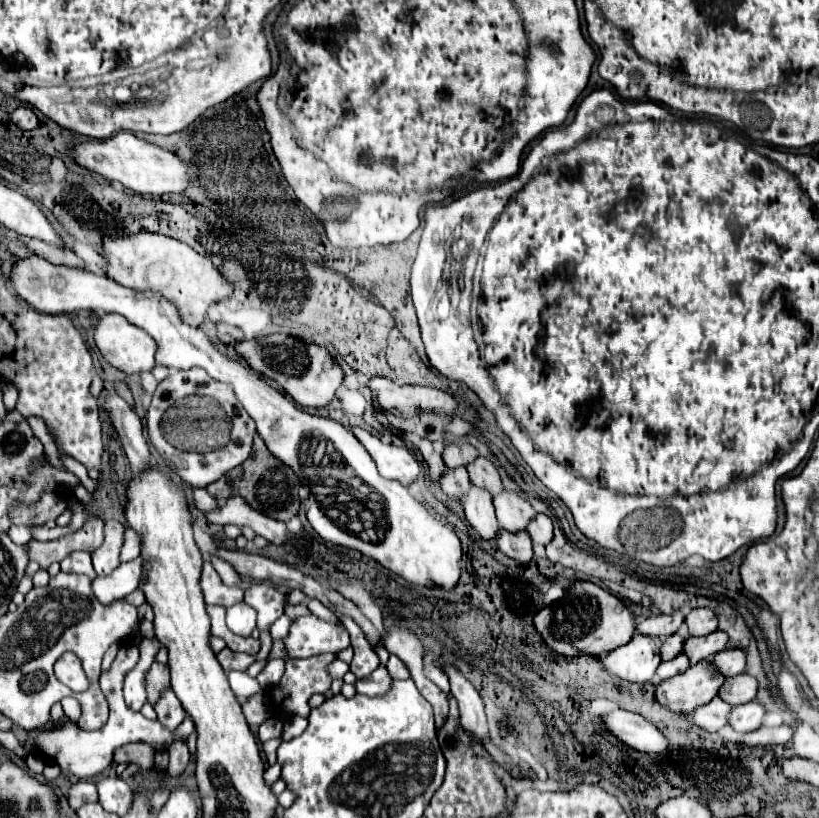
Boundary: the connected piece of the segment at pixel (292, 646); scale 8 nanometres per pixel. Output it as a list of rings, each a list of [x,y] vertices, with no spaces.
[[[315,615],[299,617],[291,623],[289,635],[283,639],[287,659],[311,657],[319,653],[339,653],[349,647],[349,633]]]

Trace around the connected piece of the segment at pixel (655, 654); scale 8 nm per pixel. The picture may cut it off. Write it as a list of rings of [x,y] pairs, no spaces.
[[[637,633],[627,645],[621,645],[619,649],[613,649],[613,653],[601,657],[601,665],[607,673],[617,675],[619,679],[631,683],[647,683],[661,663],[661,643],[663,641],[659,637],[647,637]]]

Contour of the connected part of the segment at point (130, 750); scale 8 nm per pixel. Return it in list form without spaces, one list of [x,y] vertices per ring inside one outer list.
[[[131,743],[131,745],[123,745],[113,753],[113,761],[115,763],[135,763],[143,769],[151,769],[153,767],[153,755],[155,751],[151,749],[151,745],[147,743]]]

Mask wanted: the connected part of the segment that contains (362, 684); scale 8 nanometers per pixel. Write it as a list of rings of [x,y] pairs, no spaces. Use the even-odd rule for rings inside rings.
[[[377,667],[369,677],[365,679],[359,679],[355,683],[357,687],[357,693],[361,695],[367,695],[367,697],[377,697],[377,695],[383,695],[387,693],[387,689],[391,689],[391,675],[385,667]]]

